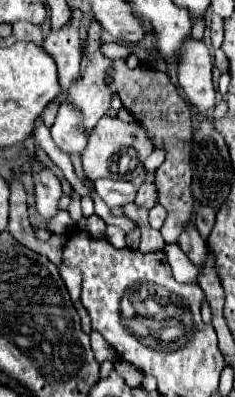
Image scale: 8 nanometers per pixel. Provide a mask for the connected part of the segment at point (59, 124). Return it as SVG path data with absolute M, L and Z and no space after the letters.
M64 101L58 109L56 123L52 125L52 139L64 153L80 155L88 143L88 135L84 131L82 113L72 101Z

